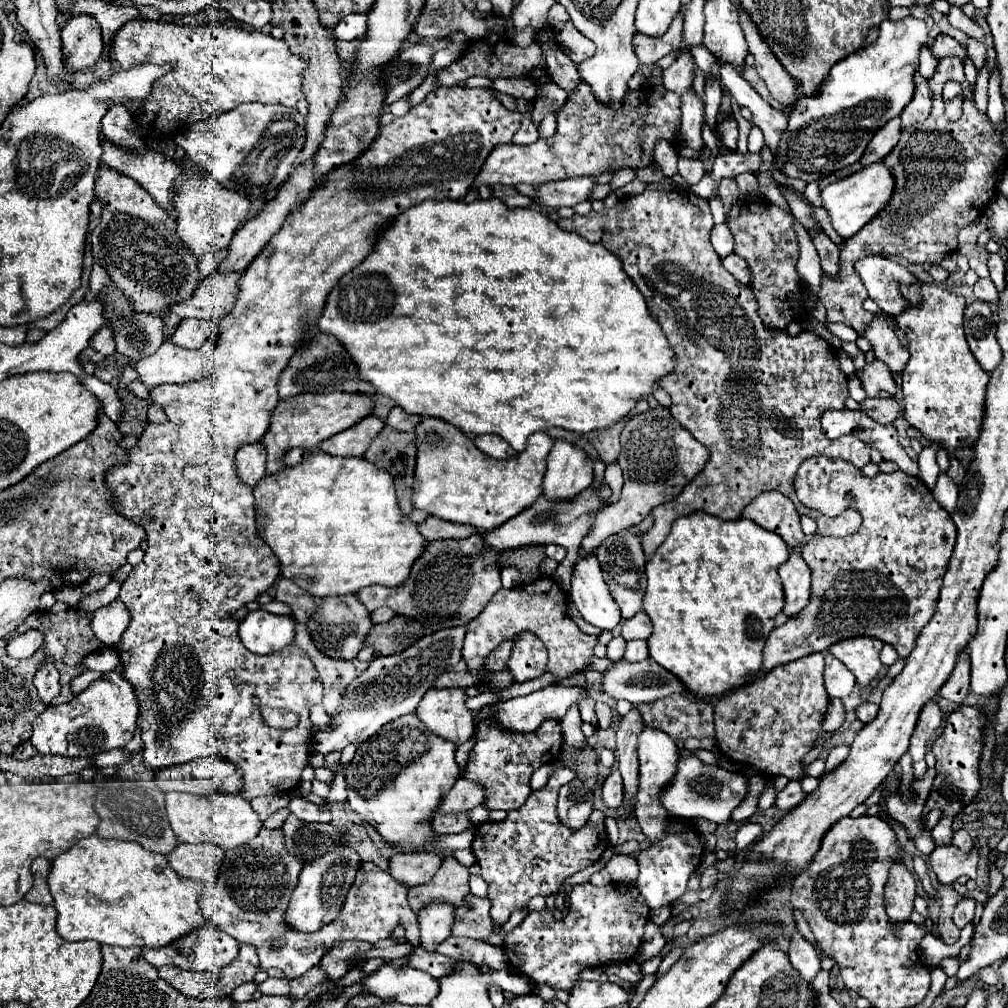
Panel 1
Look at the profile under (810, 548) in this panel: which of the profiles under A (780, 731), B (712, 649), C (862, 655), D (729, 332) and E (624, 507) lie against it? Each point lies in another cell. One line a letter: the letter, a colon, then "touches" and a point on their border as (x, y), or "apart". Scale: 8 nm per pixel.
A: touches (788, 662)
B: touches (762, 652)
C: touches (857, 636)
D: touches (822, 512)
E: apart

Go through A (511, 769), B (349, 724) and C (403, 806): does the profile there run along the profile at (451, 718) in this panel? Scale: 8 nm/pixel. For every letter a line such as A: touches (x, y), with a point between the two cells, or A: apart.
A: touches (474, 728)
B: touches (421, 699)
C: touches (434, 732)

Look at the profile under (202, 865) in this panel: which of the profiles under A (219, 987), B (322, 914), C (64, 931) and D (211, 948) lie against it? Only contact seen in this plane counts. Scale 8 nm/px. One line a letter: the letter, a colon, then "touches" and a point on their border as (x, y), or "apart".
A: apart
B: apart
C: touches (175, 871)
D: apart

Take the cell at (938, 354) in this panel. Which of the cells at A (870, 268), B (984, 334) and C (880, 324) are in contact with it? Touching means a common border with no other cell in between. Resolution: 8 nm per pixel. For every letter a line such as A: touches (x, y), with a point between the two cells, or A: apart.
A: touches (906, 298)
B: touches (968, 344)
C: touches (908, 359)

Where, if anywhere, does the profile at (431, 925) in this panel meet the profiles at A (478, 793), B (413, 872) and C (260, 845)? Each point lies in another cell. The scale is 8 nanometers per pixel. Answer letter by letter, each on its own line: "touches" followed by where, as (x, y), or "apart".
A: apart
B: apart
C: touches (418, 928)

